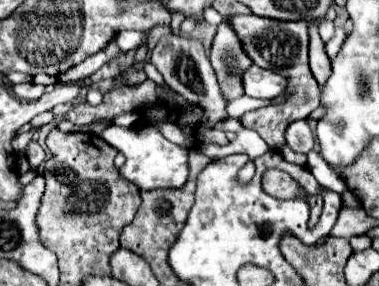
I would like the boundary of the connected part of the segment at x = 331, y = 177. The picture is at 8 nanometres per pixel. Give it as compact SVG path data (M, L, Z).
M311 151L311 153L307 155L307 169L315 175L315 179L317 179L323 187L327 187L327 189L331 189L331 191L337 191L337 193L343 193L343 191L347 189L345 183L343 183L343 179L329 169L327 161L319 155L319 151Z

